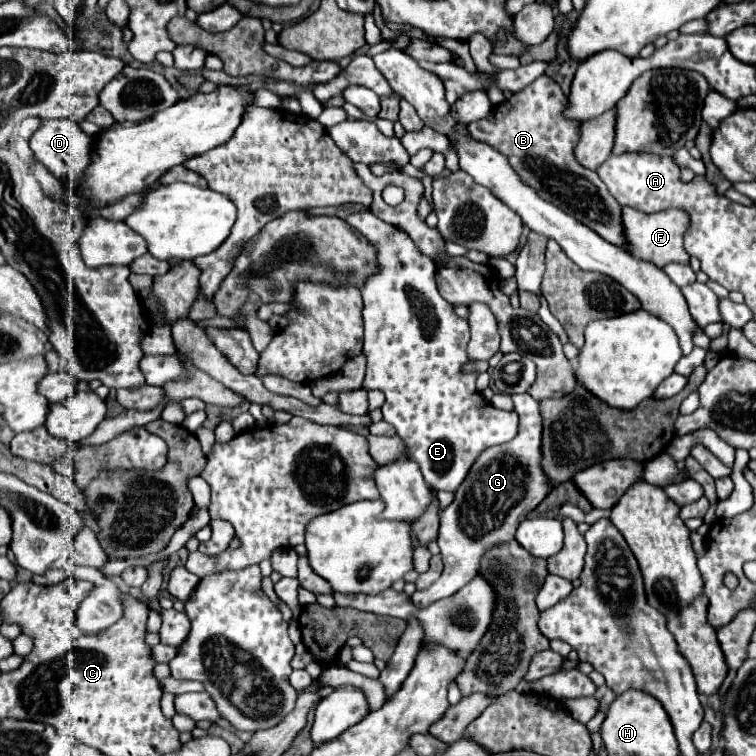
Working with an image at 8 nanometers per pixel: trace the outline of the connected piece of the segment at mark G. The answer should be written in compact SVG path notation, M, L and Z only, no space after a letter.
M513 394L515 412L519 416L519 434L501 446L487 448L467 478L455 492L455 500L441 514L437 544L443 552L443 574L425 590L417 590L411 600L417 608L425 608L459 592L471 578L477 576L481 556L499 542L515 538L517 526L533 512L551 492L551 484L541 470L541 414L539 402L529 394Z

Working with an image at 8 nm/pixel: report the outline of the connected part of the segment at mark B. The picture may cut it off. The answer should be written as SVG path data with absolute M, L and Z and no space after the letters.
M549 76L537 78L533 84L525 86L509 100L493 106L489 118L471 122L467 126L475 140L481 140L509 158L513 170L521 180L533 186L541 198L563 208L579 222L595 230L607 242L623 248L625 230L621 230L621 204L609 194L607 186L593 172L583 168L573 154L579 142L581 122L563 116L567 106L567 96L561 92L559 84Z

